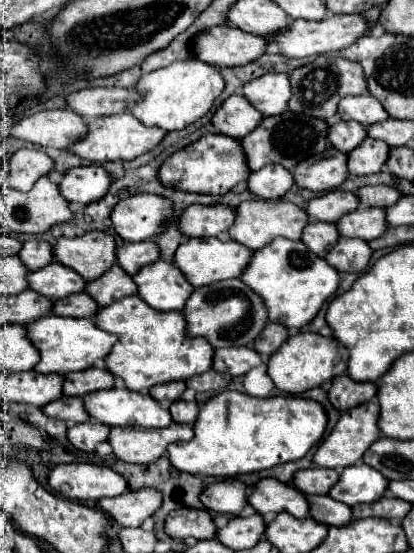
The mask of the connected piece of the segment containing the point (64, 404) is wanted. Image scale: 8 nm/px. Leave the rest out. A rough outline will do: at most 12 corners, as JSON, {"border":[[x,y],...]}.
{"border":[[61,397],[43,411],[61,421],[91,419],[81,397]]}

